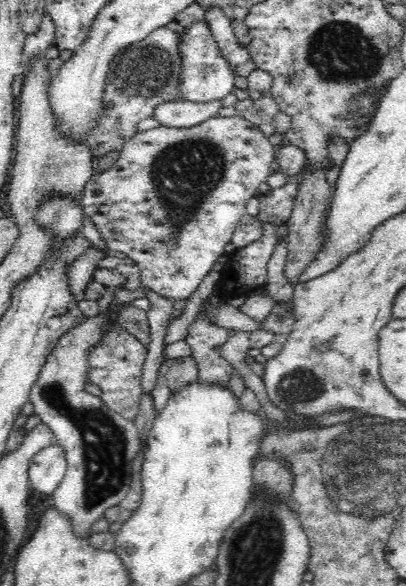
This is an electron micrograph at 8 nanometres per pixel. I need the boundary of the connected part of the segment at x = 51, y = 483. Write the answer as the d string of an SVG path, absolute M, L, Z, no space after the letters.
M52 444L38 452L28 469L32 493L52 494L64 479L66 467L66 450L61 445Z

